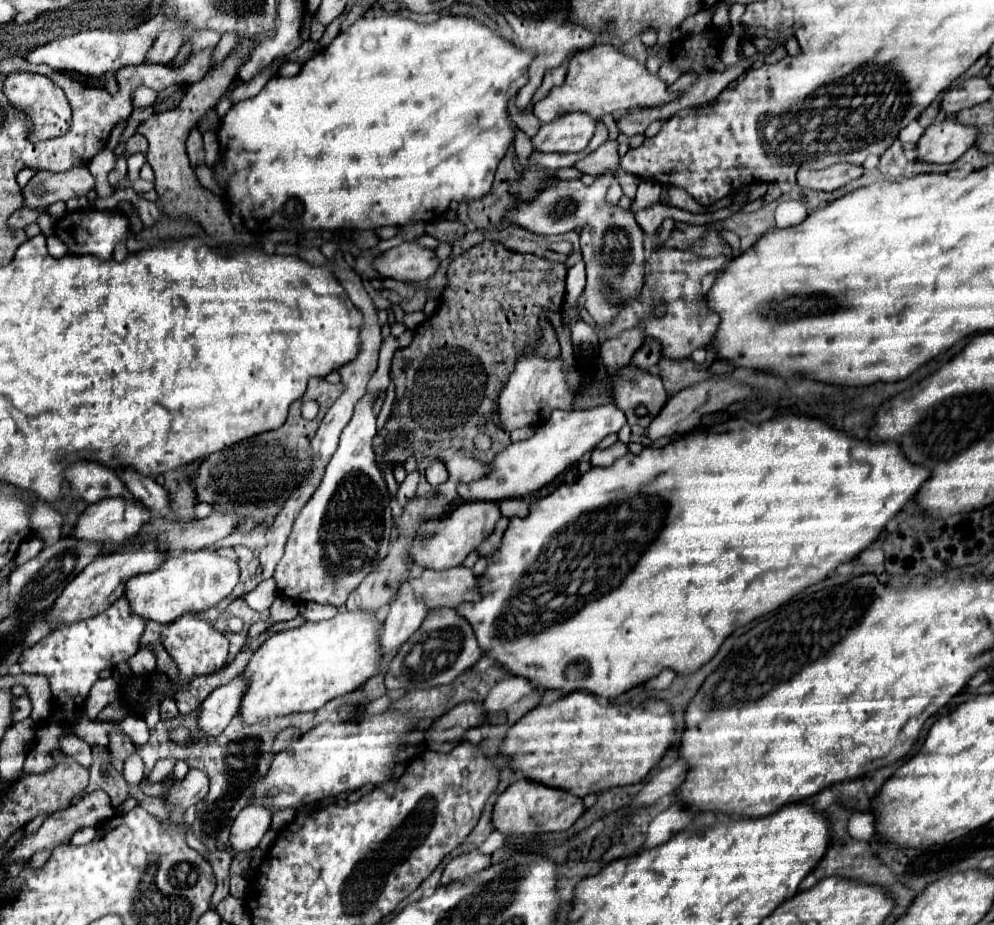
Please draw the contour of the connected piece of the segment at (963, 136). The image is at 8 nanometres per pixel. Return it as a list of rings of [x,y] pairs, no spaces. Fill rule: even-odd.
[[[944,120],[924,130],[916,144],[916,160],[926,164],[950,164],[958,160],[976,140],[976,128]]]

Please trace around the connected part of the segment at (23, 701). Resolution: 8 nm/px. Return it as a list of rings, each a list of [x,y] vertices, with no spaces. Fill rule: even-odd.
[[[20,696],[12,700],[12,722],[14,724],[30,718],[30,714],[32,714],[32,704],[28,696]]]

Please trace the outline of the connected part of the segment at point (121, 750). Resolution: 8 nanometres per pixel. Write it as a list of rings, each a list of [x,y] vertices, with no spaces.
[[[116,724],[114,730],[110,732],[110,746],[108,746],[108,750],[110,750],[112,756],[116,756],[116,758],[120,758],[120,760],[126,760],[130,754],[136,752],[136,746],[130,742],[128,736],[124,736],[124,734],[120,732],[120,726]]]

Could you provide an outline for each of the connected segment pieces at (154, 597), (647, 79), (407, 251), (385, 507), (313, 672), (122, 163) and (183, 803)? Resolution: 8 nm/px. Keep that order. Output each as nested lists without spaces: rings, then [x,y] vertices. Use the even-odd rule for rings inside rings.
[[[198,550],[178,558],[168,558],[160,568],[148,574],[132,576],[132,580],[124,584],[124,598],[132,606],[132,612],[136,612],[138,616],[168,624],[172,620],[178,620],[184,612],[202,612],[216,606],[234,590],[238,580],[238,562],[222,558],[210,550]]]
[[[602,44],[576,52],[568,62],[564,84],[552,88],[546,98],[534,104],[532,112],[542,122],[552,122],[556,116],[568,112],[584,112],[592,118],[600,118],[602,114],[612,114],[616,110],[664,106],[672,98],[672,92],[656,74],[650,74],[642,64],[618,52],[614,46]]]
[[[402,242],[374,260],[374,268],[380,276],[402,282],[428,280],[436,272],[438,264],[436,254],[416,242]]]
[[[388,336],[382,342],[378,370],[368,384],[368,392],[356,402],[354,416],[340,434],[338,450],[328,462],[320,486],[294,522],[286,552],[274,572],[278,592],[284,598],[338,608],[388,552],[392,532],[390,492],[374,460],[372,438],[376,436],[374,394],[386,392],[390,384],[390,364],[396,350],[398,338]]]
[[[338,610],[338,614],[330,620],[304,622],[298,628],[276,632],[252,654],[250,662],[242,672],[242,678],[248,680],[248,690],[244,692],[242,704],[238,710],[242,722],[258,724],[270,718],[288,716],[296,712],[314,712],[326,702],[354,692],[370,676],[378,672],[378,666],[382,660],[380,644],[378,644],[380,632],[382,632],[382,624],[376,622],[372,612],[348,612],[348,610]]]
[[[120,156],[118,162],[116,162],[116,168],[108,175],[110,186],[118,186],[118,182],[120,182],[124,176],[126,176],[126,160],[124,160],[124,156]]]
[[[190,768],[186,778],[182,782],[172,784],[170,792],[162,798],[166,802],[166,808],[170,812],[174,810],[188,810],[188,806],[198,804],[208,794],[208,776],[204,772]]]

